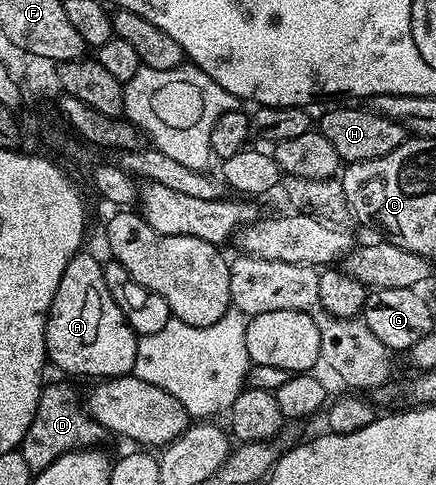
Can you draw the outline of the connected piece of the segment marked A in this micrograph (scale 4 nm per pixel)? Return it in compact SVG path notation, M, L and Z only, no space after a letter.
M83 250L68 262L68 270L64 270L64 278L60 278L60 286L56 286L56 298L52 298L52 306L46 313L46 355L51 365L55 364L62 372L67 372L70 376L98 376L94 378L113 378L116 376L129 376L134 371L136 362L136 346L138 345L138 333L132 330L132 326L124 318L120 306L116 306L116 298L108 294L108 282L104 282L104 264L100 259L89 256L89 251Z

